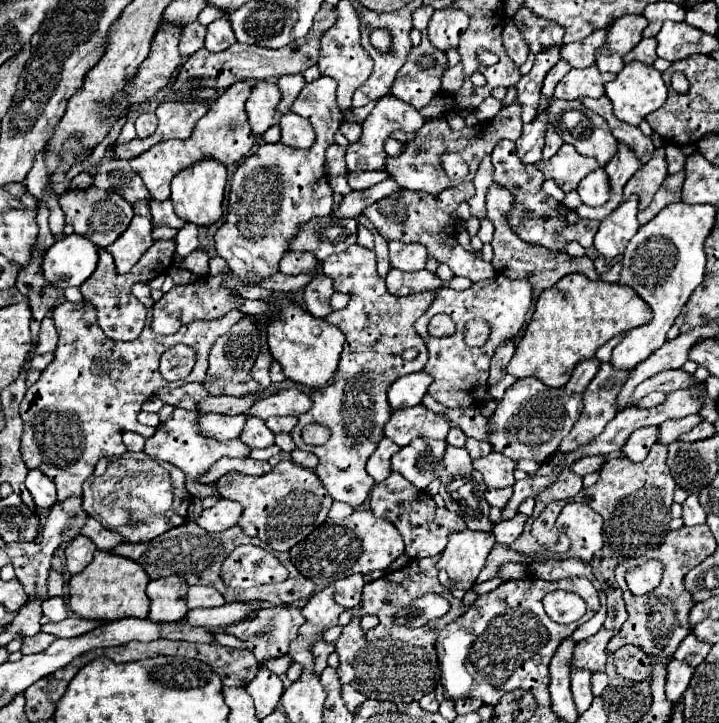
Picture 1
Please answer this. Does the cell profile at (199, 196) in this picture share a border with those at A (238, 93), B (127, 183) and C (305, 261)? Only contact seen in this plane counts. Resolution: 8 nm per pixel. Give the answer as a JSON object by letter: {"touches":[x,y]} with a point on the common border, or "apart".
{"A":{"touches":[192,165]},"B":"apart","C":"apart"}

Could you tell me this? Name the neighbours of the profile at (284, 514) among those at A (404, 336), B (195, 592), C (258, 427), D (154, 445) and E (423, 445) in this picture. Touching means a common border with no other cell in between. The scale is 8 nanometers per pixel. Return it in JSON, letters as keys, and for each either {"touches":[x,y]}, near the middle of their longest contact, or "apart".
{"A":{"touches":[323,485]},"B":"apart","C":"apart","D":{"touches":[218,490]},"E":"apart"}

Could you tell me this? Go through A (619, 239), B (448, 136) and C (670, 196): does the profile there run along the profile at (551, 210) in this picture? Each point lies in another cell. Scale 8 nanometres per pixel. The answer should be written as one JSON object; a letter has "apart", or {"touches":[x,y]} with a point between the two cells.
{"A":{"touches":[595,234]},"B":{"touches":[499,142]},"C":"apart"}

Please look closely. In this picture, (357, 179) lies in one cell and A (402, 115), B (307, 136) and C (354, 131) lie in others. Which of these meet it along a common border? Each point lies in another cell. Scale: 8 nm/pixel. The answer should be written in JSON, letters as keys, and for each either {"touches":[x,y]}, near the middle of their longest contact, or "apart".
{"A":{"touches":[366,170]},"B":"apart","C":"apart"}

